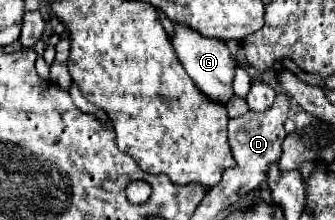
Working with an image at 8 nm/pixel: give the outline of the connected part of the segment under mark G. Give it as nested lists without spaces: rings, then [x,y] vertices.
[[[173,22],[173,26],[177,26],[177,30],[173,30],[171,44],[175,48],[175,54],[181,62],[181,66],[185,68],[185,72],[191,76],[191,80],[199,86],[199,90],[203,94],[207,94],[215,102],[225,104],[233,96],[233,88],[231,88],[231,84],[233,84],[233,60],[229,56],[229,50],[227,50],[225,42],[205,38],[189,26],[185,28],[185,26],[179,26],[175,22]]]

